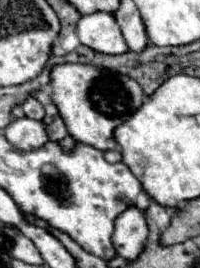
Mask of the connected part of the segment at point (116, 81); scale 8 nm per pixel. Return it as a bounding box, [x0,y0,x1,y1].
[50,63,144,151]

